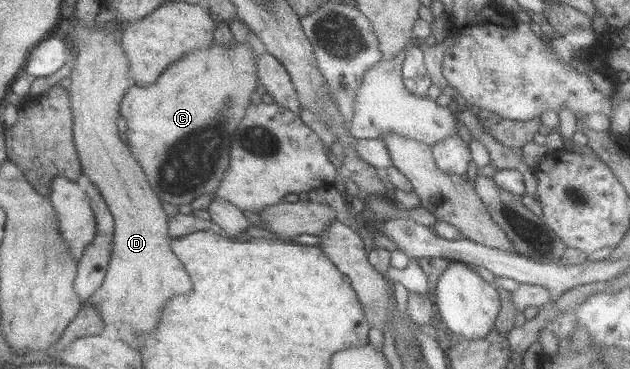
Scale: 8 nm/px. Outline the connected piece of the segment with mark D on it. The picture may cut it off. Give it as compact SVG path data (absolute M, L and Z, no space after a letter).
M76 21L73 27L72 41L74 41L73 66L69 74L68 98L72 113L72 137L73 144L80 162L81 176L89 179L89 182L99 190L101 198L107 204L109 213L114 219L112 233L112 246L110 248L109 267L101 285L81 304L90 303L99 317L107 325L115 325L119 329L119 337L127 341L134 350L138 351L138 341L131 341L136 337L135 331L149 333L157 325L159 309L165 305L167 299L171 299L175 293L185 293L191 289L191 281L179 263L177 257L169 247L170 235L168 234L167 215L161 208L161 201L155 195L154 188L147 183L146 173L137 161L131 157L127 145L119 139L119 131L116 122L120 117L120 101L127 87L131 85L130 69L125 52L120 42L111 31L107 22L96 25L88 30L81 22Z

